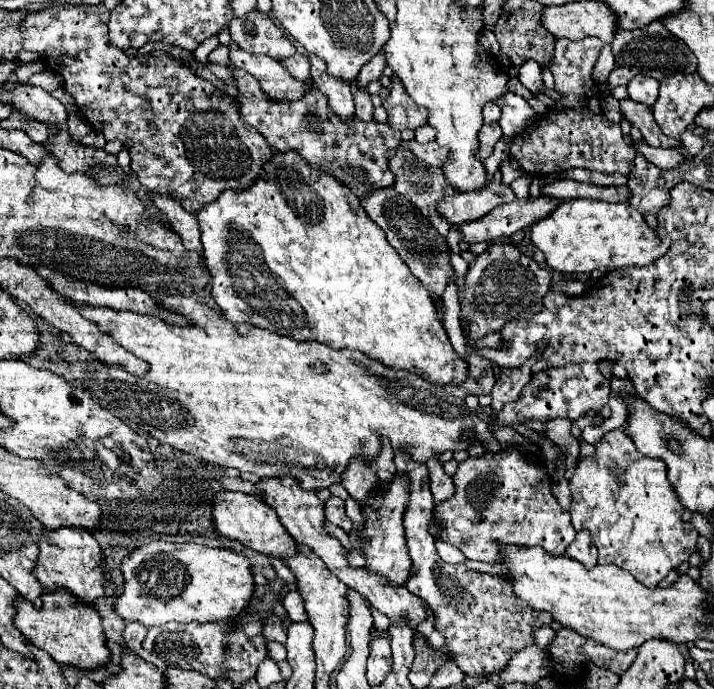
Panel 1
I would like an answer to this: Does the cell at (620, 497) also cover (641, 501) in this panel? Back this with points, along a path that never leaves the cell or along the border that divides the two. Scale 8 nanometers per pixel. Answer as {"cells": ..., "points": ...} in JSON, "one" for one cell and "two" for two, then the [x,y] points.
{"cells":"one","points":[[632,489]]}

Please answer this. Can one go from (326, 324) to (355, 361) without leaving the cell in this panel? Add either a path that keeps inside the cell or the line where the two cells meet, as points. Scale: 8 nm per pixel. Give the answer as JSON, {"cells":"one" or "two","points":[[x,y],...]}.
{"cells":"two","points":[[289,338],[300,342],[321,342],[330,346],[330,348],[334,348],[334,350],[360,350],[368,358],[377,360],[384,366],[394,370]]}

